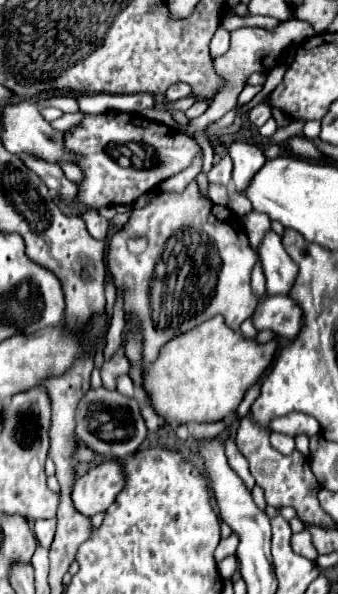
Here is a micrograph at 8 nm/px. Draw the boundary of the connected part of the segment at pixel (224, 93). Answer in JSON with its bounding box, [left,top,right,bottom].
[143,18,315,136]

